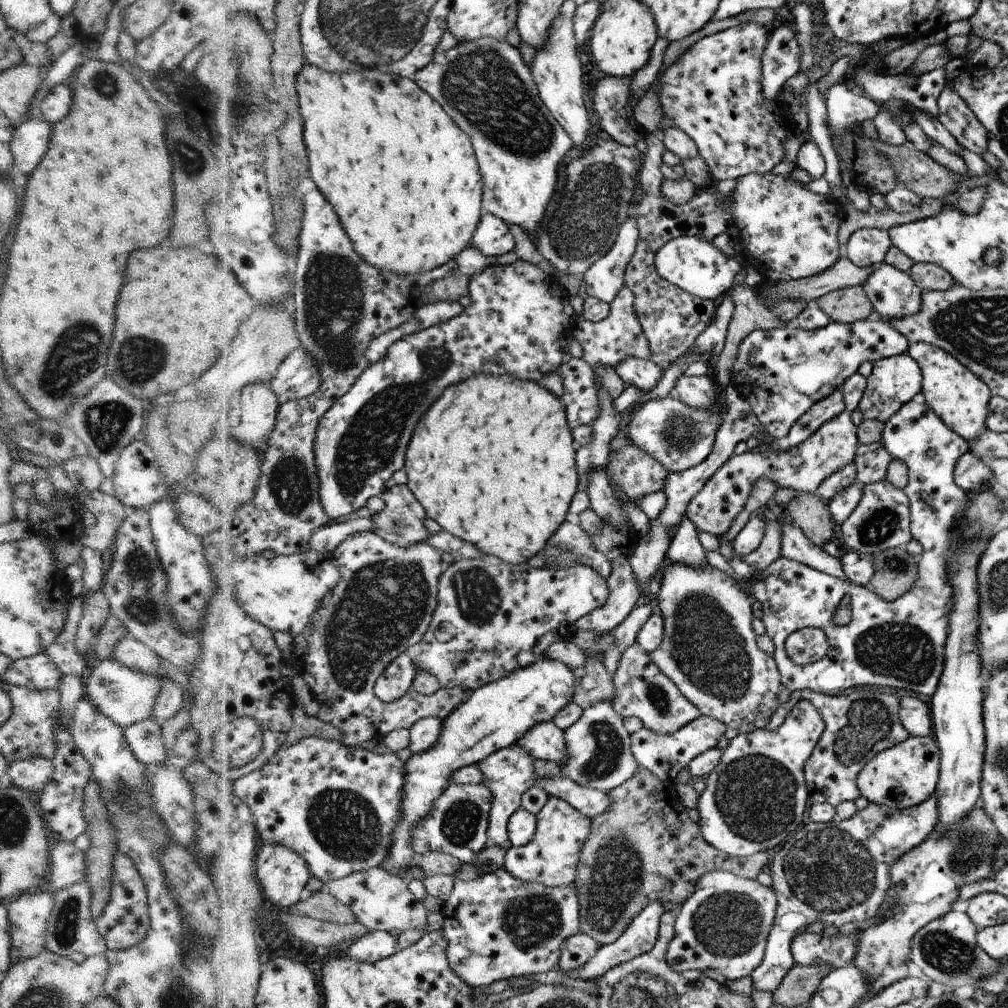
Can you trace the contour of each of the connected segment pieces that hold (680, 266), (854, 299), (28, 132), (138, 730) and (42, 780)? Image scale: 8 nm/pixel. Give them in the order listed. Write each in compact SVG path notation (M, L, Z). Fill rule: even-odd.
M683 236L668 241L655 257L655 266L664 279L690 294L710 300L719 300L727 295L736 274L745 265L715 248L712 242L706 242L698 236Z
M860 285L827 293L816 302L833 323L854 323L874 316L873 305Z
M35 118L19 123L13 132L10 150L19 174L32 174L48 150L52 125Z
M154 718L139 721L125 730L125 738L132 753L146 765L162 765L167 760L161 738L162 726Z
M33 755L10 763L6 773L16 787L30 793L41 792L52 777L53 763L42 755Z

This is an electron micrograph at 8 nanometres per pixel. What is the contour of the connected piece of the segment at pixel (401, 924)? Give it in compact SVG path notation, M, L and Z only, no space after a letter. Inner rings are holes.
M384 867L358 872L341 880L330 881L325 889L348 906L370 931L420 930L424 934L428 927L428 908L410 890L410 879L391 873Z

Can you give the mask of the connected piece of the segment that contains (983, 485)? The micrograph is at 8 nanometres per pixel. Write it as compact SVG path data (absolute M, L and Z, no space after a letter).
M965 453L957 463L955 482L969 494L984 493L989 489L1002 486L996 472L987 466L986 461L971 453Z

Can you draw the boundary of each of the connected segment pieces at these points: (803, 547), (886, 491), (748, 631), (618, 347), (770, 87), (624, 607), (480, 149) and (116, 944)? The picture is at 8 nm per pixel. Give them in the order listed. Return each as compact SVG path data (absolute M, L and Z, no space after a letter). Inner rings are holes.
M777 510L781 533L781 556L792 561L804 563L834 577L848 579L843 572L840 559L827 554L815 546L802 530L791 522L782 510Z
M886 480L864 486L860 503L840 525L840 534L846 548L860 554L875 556L878 552L907 545L913 539L907 495Z
M669 560L659 575L663 578L657 595L664 621L664 638L661 648L649 654L651 659L703 715L722 722L738 733L766 729L779 709L777 697L782 678L775 659L756 646L750 608L754 596L742 592L741 584L736 584L741 583L742 578L738 576L739 579L735 579L710 564L706 568L692 568Z
M625 285L618 292L616 298L609 304L608 316L600 322L577 320L576 328L572 332L574 340L578 340L584 349L583 359L590 364L592 370L596 368L616 368L624 358L640 358L650 361L652 358L651 346L644 336L643 327L640 326L639 317L635 311L635 294Z
M779 27L771 35L762 57L761 94L766 101L776 99L784 82L799 72L801 57L794 27Z
M628 558L612 560L612 571L607 578L608 600L604 606L594 608L575 622L576 630L584 632L610 633L618 624L622 624L634 612L640 603L641 592L636 582L635 571L632 570Z
M489 37L460 41L454 49L439 50L434 62L420 70L415 80L468 132L483 170L485 212L495 214L507 224L521 226L526 234L538 230L558 186L558 168L572 152L572 138L540 98L538 84L532 82L532 72L522 62L518 48L507 40L498 42Z
M118 852L114 858L111 900L105 912L95 922L99 936L105 941L107 949L126 951L136 944L140 945L150 931L149 897L146 884L132 860Z

